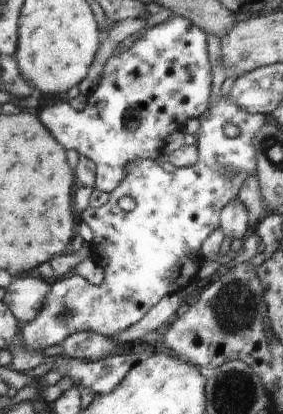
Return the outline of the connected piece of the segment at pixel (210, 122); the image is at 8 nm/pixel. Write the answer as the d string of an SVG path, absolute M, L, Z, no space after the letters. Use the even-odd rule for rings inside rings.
M227 97L219 98L214 104L210 105L208 110L204 111L204 114L199 118L200 127L196 135L198 147L198 160L189 167L176 168L174 172L167 172L159 163L155 160L137 160L130 165L127 175L124 177L124 180L109 194L109 200L105 205L92 208L87 206L82 213L80 214L81 219L85 222L93 232L93 239L90 241L91 244L95 244L97 248L97 261L96 263L103 268L104 271L104 281L100 285L96 286L85 280L82 276L77 273L71 273L66 277L56 279L51 285L49 293L46 295L45 307L41 309L38 313L38 317L30 322L22 323L21 337L22 342L26 348L29 348L32 352L37 352L39 347L51 347L51 345L59 345L71 332L80 331L81 329L88 329L102 336L107 336L108 338L115 338L127 328L130 328L131 325L137 323L162 297L165 295L176 294L179 291L185 289L190 285L195 279L198 279L198 273L200 270L200 265L203 262L203 256L201 254L201 245L203 241L209 237L215 229L220 227L220 213L221 210L227 205L231 200L234 200L238 197L240 189L245 185L245 181L248 176L256 175L256 153L252 144L252 139L255 133L258 132L258 129L265 123L265 116L263 114L252 114L246 111L243 111L238 105L235 105L231 100L228 100ZM227 123L232 123L237 125L240 129L240 133L237 137L231 138L225 134L223 127ZM225 168L233 168L236 171L236 175L233 178L229 178L225 173ZM124 195L131 196L135 199L135 208L131 211L125 212L119 206L119 199Z

